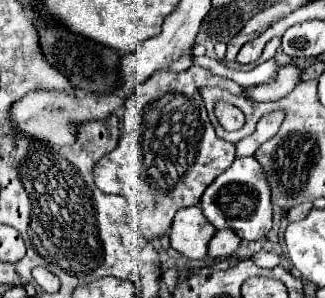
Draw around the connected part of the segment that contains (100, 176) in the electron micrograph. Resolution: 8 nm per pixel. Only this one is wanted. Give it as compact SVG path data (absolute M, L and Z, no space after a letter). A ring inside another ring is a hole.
M199 66L179 74L167 68L155 72L125 100L119 144L93 168L97 188L127 198L131 214L139 220L139 230L147 240L165 236L175 212L195 206L211 180L235 162L235 144L215 134L201 98L201 88L215 86L247 96L247 88L229 78L211 76Z

